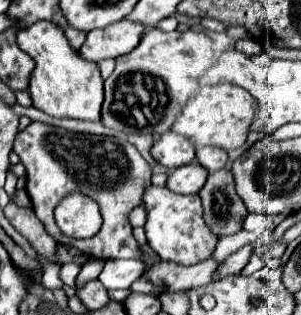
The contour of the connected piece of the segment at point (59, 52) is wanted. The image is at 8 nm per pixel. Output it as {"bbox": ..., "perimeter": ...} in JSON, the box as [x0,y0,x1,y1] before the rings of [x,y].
{"bbox":[18,22,104,120],"perimeter":[[[36,22],[26,30],[18,32],[18,46],[36,60],[34,76],[30,78],[28,92],[32,94],[34,108],[54,118],[76,118],[76,120],[100,120],[100,108],[104,100],[102,76],[98,64],[84,62],[74,52],[64,32],[52,22]]]}

